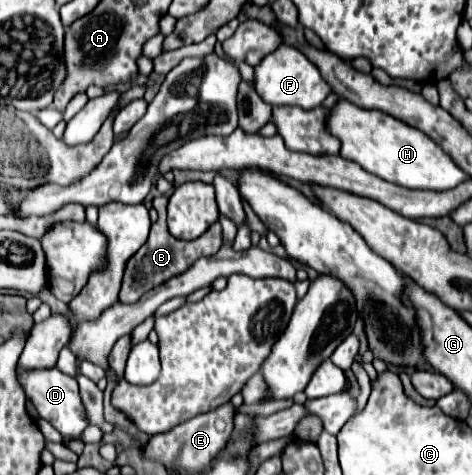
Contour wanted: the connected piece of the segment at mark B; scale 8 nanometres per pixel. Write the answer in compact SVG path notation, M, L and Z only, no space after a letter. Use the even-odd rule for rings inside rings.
M159 196L153 200L153 206L155 210L159 212L159 218L157 222L151 226L151 232L149 232L149 240L139 248L139 252L135 252L131 256L131 260L127 262L127 268L125 268L125 276L123 276L123 286L121 286L121 292L119 292L119 302L125 302L125 304L133 304L137 302L145 292L149 292L151 288L157 288L159 284L167 282L169 278L177 276L177 274L183 274L187 268L191 268L191 264L195 264L195 260L203 258L203 256L213 256L219 246L221 246L221 228L209 228L203 236L199 236L197 240L193 242L187 242L187 240L177 240L169 234L167 230L167 220L165 220L165 210L167 210L167 198L165 196Z

